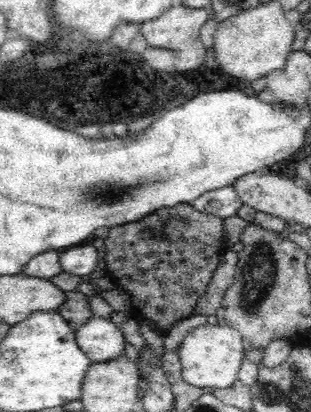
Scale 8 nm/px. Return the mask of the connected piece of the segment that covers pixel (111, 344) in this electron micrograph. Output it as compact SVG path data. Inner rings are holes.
M93 314L75 330L77 345L91 364L125 356L124 345L127 341L110 319Z

